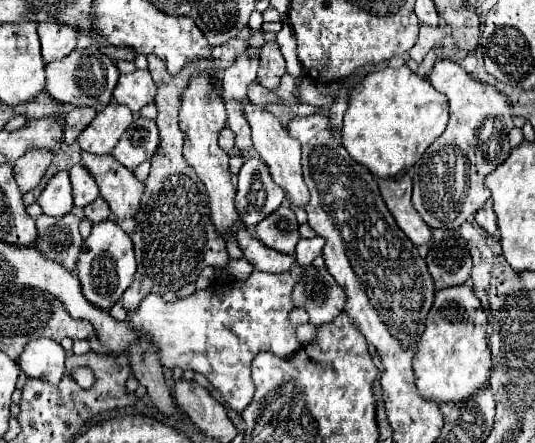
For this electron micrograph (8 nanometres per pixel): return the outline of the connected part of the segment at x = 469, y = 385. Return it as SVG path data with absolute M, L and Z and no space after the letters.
M467 283L437 291L413 363L419 395L441 405L467 401L477 391L485 389L491 377L491 351L487 347L485 335L487 317Z

